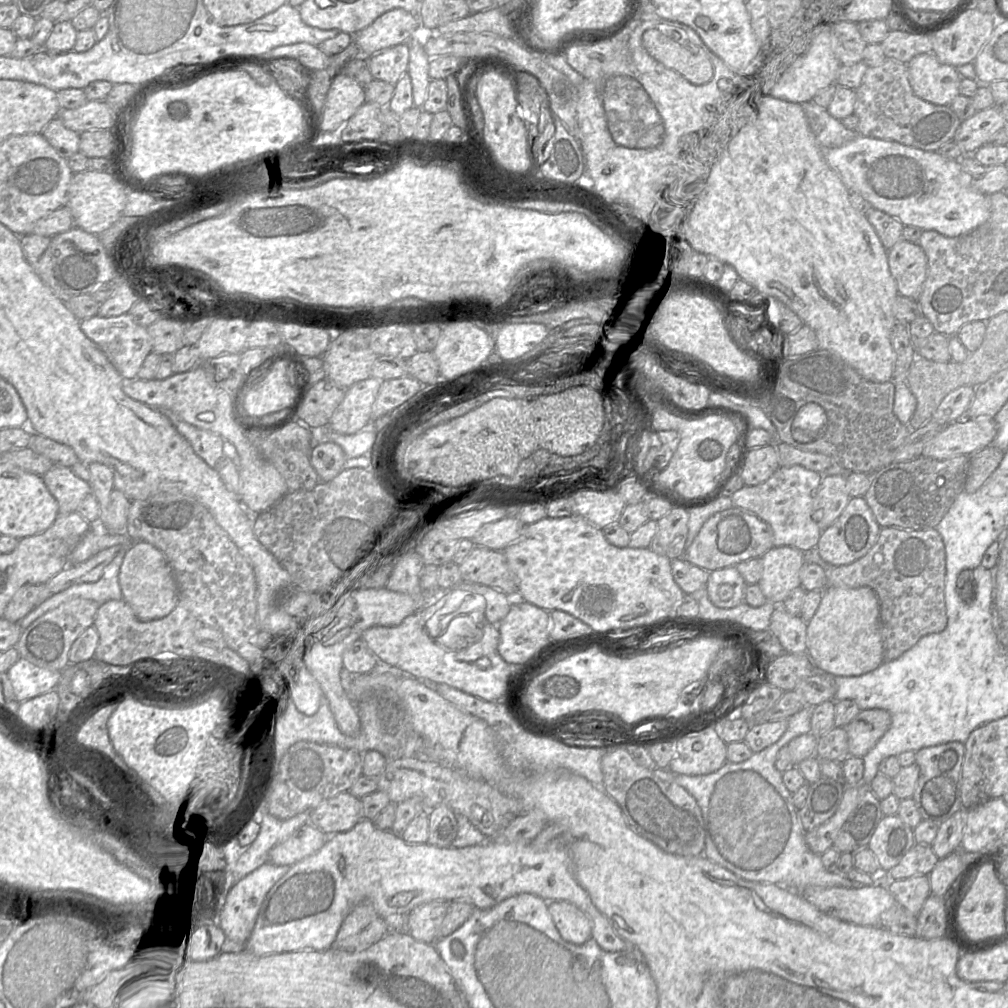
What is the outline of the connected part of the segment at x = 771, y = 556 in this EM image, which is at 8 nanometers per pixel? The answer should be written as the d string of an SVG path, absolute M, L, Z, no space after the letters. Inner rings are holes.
M772 547L762 556L762 575L757 583L766 601L781 605L789 593L801 586L799 572L805 554L795 547Z

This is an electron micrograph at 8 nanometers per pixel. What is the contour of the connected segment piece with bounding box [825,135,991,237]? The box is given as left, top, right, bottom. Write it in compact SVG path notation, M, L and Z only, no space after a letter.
M858 135L837 148L825 149L825 159L850 193L861 195L874 209L896 218L904 226L958 237L970 233L990 217L989 195L971 187L971 178L958 161L937 151Z

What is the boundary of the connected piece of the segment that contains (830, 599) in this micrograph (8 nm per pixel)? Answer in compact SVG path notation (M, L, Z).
M825 587L818 609L807 623L807 655L816 670L836 676L860 676L883 663L880 600L869 587Z

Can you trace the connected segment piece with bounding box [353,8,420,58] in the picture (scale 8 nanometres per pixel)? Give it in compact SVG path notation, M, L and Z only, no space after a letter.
M395 8L383 13L353 36L360 55L369 58L382 49L408 43L419 37L420 21L417 15L403 8Z

